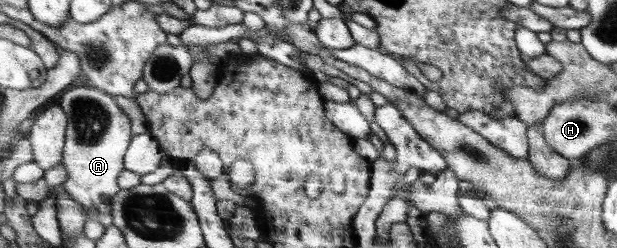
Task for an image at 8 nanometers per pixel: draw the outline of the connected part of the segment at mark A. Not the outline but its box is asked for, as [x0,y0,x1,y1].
[60,86,131,229]

